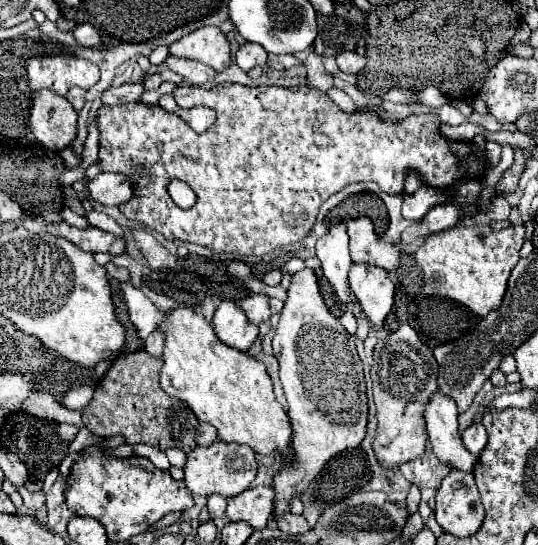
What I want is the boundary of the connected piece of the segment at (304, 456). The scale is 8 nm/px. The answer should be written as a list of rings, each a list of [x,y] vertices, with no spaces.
[[[302,269],[294,273],[272,347],[280,363],[280,381],[288,401],[288,415],[294,429],[292,447],[296,453],[296,461],[284,465],[274,475],[274,517],[280,517],[288,511],[288,501],[312,483],[328,459],[346,449],[360,447],[368,425],[368,397],[354,337],[328,311],[314,271]]]

